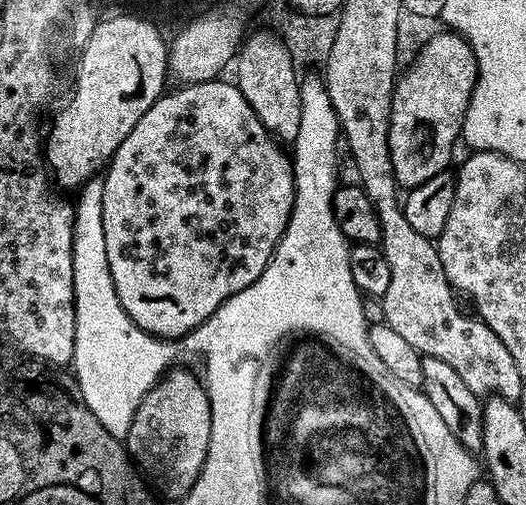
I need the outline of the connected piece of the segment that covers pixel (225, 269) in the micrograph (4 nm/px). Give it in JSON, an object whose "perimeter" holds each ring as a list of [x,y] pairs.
{"perimeter":[[[224,78],[207,80],[201,84],[186,84],[176,86],[176,89],[165,91],[154,102],[154,106],[150,106],[150,110],[146,110],[146,114],[142,114],[142,118],[138,118],[138,126],[134,126],[134,130],[130,130],[130,134],[126,134],[126,139],[122,142],[122,146],[118,146],[118,150],[113,154],[111,160],[106,165],[106,171],[103,173],[104,189],[102,190],[102,231],[106,234],[106,262],[110,266],[110,278],[114,278],[114,290],[118,294],[118,302],[122,302],[122,306],[126,310],[126,314],[130,314],[130,318],[142,330],[146,330],[151,336],[162,336],[165,338],[183,338],[197,328],[202,322],[206,322],[206,318],[210,318],[210,314],[214,314],[214,310],[218,310],[218,306],[222,306],[222,302],[226,302],[234,294],[238,294],[242,290],[246,290],[246,286],[250,286],[262,274],[262,270],[266,270],[266,266],[272,260],[274,250],[279,246],[282,234],[288,229],[288,219],[292,213],[294,206],[294,174],[292,173],[292,158],[287,151],[284,152],[280,148],[281,145],[268,133],[266,126],[258,118],[258,114],[254,114],[254,110],[250,106],[250,102],[246,102],[246,98],[242,98],[239,88],[235,83],[224,81]]]}

